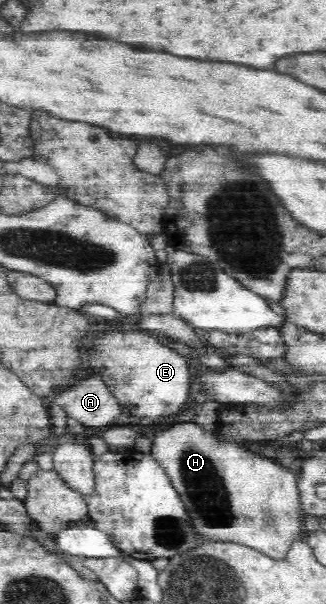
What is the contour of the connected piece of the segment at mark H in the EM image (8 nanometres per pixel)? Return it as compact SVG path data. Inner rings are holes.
M192 420L179 421L155 433L150 454L161 464L175 491L179 491L178 495L183 502L185 514L189 516L189 524L195 536L203 540L245 543L265 555L281 559L285 557L291 541L305 534L297 483L301 470L299 473L290 471L275 463L271 457L251 451L245 442L245 439L223 436L217 430L203 429L199 423L193 423Z

